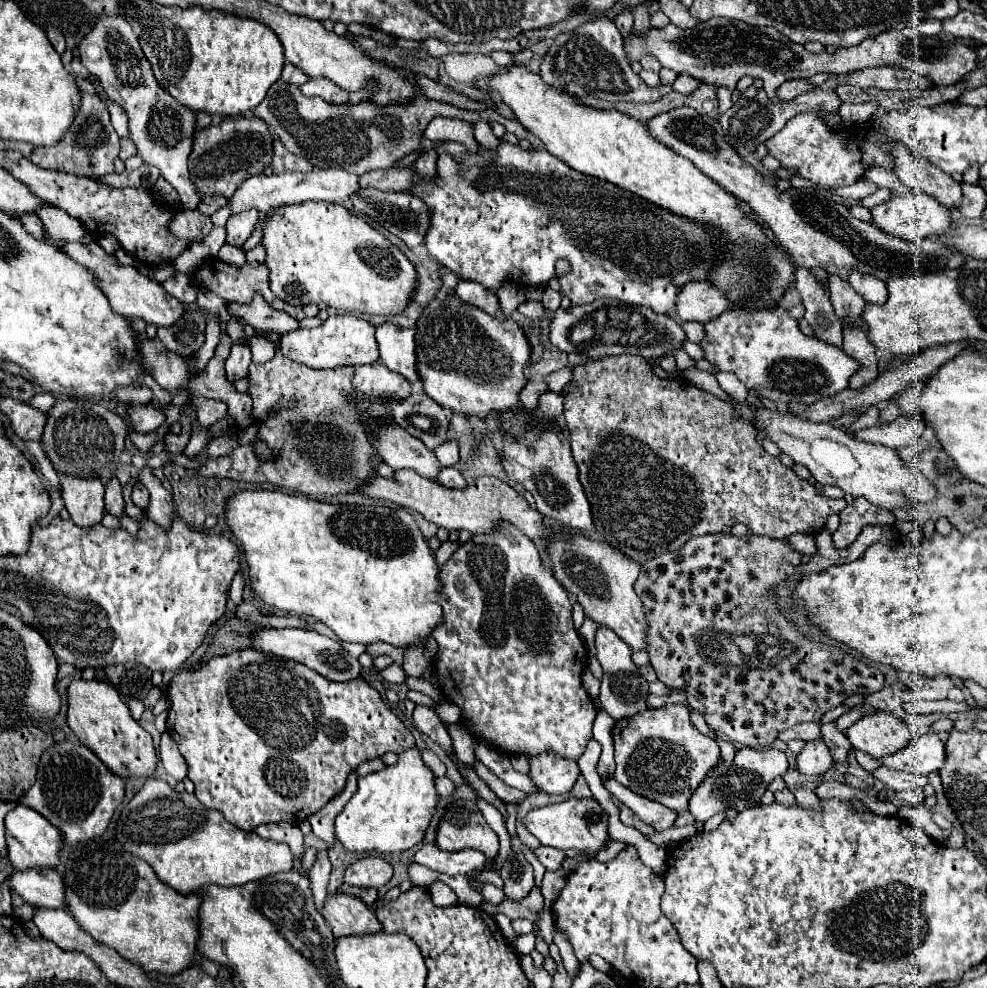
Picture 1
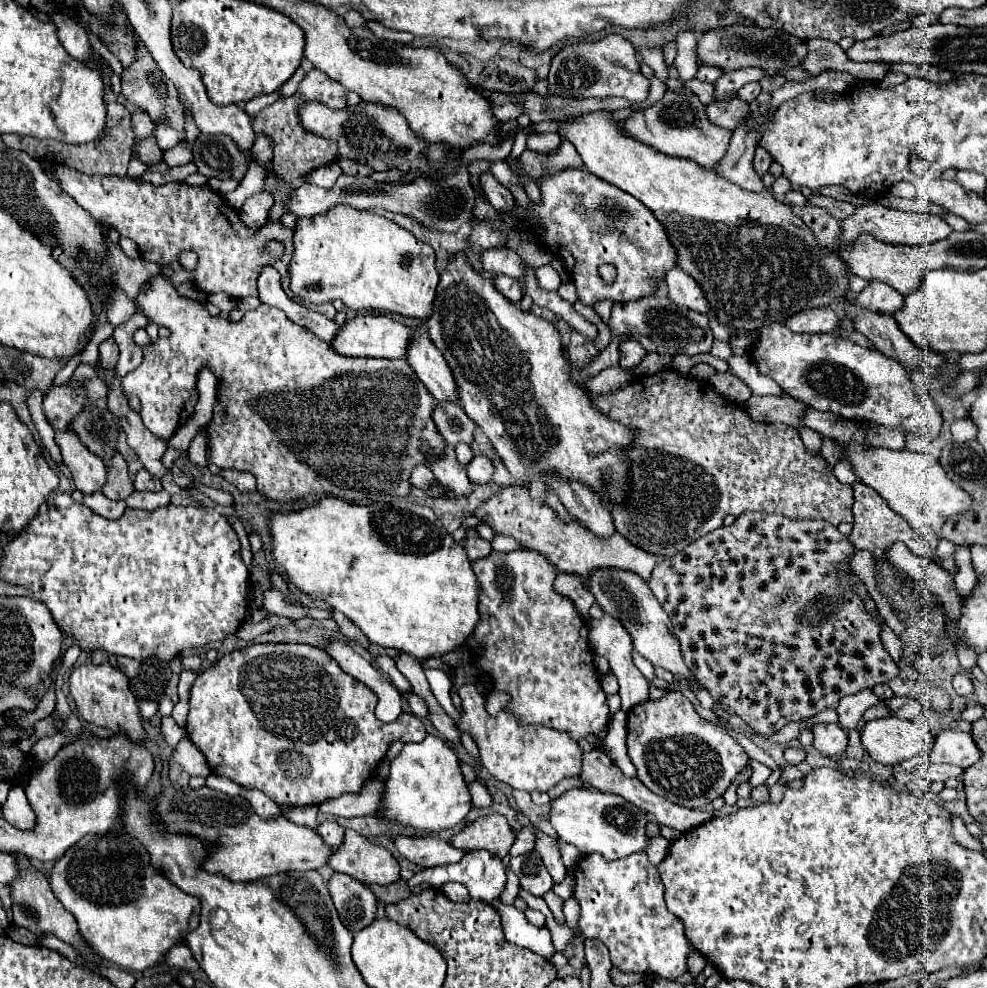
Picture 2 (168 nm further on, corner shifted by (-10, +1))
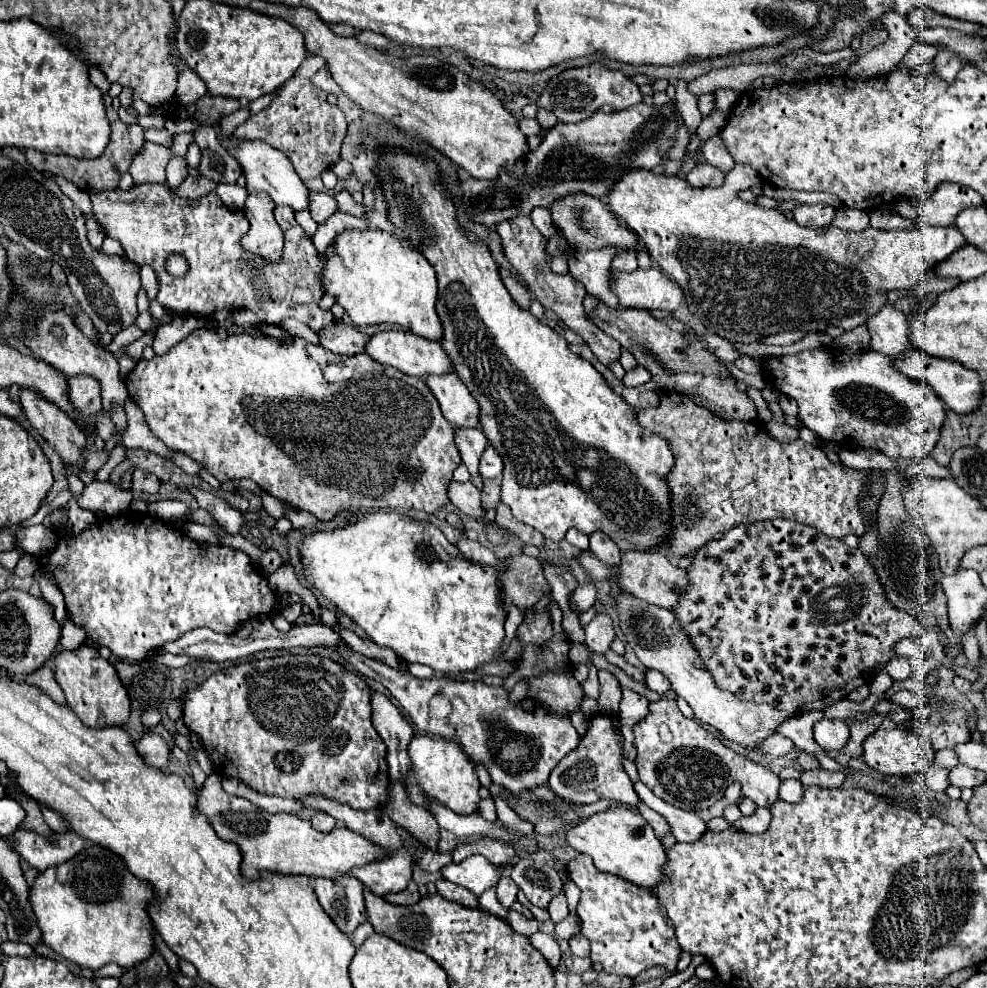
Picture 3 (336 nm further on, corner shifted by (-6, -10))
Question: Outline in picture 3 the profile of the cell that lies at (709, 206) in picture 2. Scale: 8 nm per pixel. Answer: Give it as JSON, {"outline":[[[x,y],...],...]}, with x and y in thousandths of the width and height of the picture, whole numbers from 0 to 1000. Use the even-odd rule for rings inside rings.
{"outline":[[[746,166],[734,186],[729,190],[703,190],[699,188],[699,184],[691,178],[677,178],[677,176],[665,176],[665,174],[657,174],[657,172],[638,172],[636,176],[630,176],[624,186],[618,190],[616,194],[616,202],[618,202],[618,211],[620,215],[626,219],[626,223],[630,223],[634,229],[638,229],[655,247],[661,263],[673,273],[673,277],[677,277],[677,281],[685,283],[695,300],[695,308],[699,312],[699,316],[703,318],[703,322],[719,336],[736,342],[736,344],[744,344],[744,346],[768,346],[774,344],[776,340],[794,336],[794,334],[813,334],[813,336],[833,336],[839,330],[853,330],[853,334],[863,334],[871,328],[877,326],[879,318],[886,318],[886,314],[890,314],[890,310],[894,310],[898,306],[898,294],[912,294],[912,291],[926,291],[930,287],[934,287],[938,283],[938,277],[942,277],[942,273],[946,271],[946,267],[954,265],[954,261],[960,261],[971,249],[979,247],[979,241],[971,235],[969,229],[954,229],[954,231],[946,231],[946,229],[934,229],[934,231],[926,231],[926,233],[888,233],[888,231],[877,231],[871,235],[861,235],[861,233],[851,233],[847,229],[843,231],[831,231],[831,233],[823,233],[823,231],[815,231],[811,227],[806,227],[804,223],[798,223],[790,213],[782,213],[782,211],[774,211],[774,209],[766,209],[766,206],[756,206],[748,194],[752,190],[760,190],[764,186],[772,186],[772,180],[768,178],[768,174],[762,168],[756,166]]]}

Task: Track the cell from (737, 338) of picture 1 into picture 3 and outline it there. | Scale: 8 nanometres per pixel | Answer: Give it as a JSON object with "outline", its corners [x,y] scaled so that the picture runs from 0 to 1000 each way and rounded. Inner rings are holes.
{"outline":[[[825,352],[802,360],[780,360],[776,370],[782,383],[782,391],[809,407],[811,427],[837,447],[845,447],[857,453],[886,453],[902,464],[934,464],[946,455],[952,443],[956,407],[936,387],[926,387],[910,379],[904,370],[904,362],[898,358],[879,354],[867,360],[859,360]]]}

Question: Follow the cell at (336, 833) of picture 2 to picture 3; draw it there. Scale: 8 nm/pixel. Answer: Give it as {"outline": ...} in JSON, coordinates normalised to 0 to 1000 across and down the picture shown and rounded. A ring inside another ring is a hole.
{"outline":[[[328,822],[318,824],[314,832],[316,832],[316,838],[318,838],[318,840],[328,842],[328,844],[332,844],[332,842],[336,842],[336,840],[340,838],[340,830],[338,830],[334,824],[328,824]]]}

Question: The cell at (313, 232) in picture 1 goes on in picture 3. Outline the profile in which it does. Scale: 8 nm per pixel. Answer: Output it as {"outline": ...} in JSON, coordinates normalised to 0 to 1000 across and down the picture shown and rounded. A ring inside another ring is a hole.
{"outline":[[[383,231],[373,233],[349,233],[342,237],[342,241],[330,251],[326,257],[328,271],[324,277],[326,283],[326,298],[338,300],[340,308],[344,308],[359,330],[375,330],[375,328],[405,328],[407,332],[434,342],[434,344],[446,344],[448,342],[448,328],[442,318],[442,277],[436,265],[419,251],[409,249],[401,239],[387,235]]]}

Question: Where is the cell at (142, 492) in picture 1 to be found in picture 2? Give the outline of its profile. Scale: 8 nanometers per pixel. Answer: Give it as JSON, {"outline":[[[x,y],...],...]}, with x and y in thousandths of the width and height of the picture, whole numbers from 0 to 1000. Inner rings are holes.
{"outline":[[[142,475],[136,483],[136,495],[138,497],[162,497],[164,495],[164,487],[156,485],[148,475]]]}

